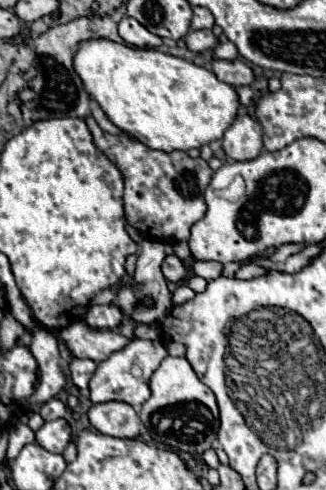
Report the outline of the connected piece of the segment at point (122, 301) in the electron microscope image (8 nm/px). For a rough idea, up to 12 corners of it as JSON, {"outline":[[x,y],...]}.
{"outline":[[142,241],[134,281],[114,305],[136,323],[160,321],[172,301],[164,241]]}

